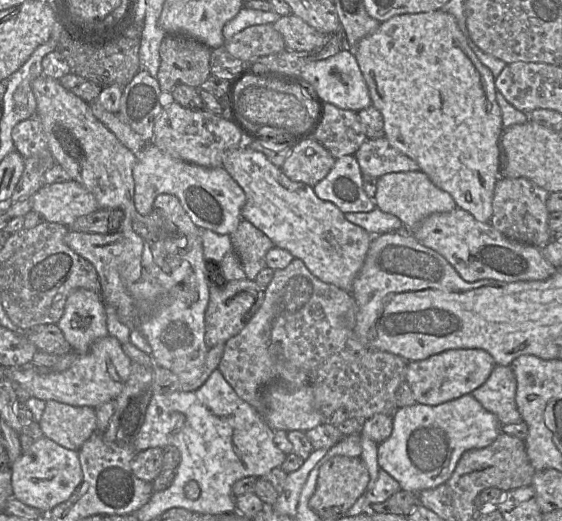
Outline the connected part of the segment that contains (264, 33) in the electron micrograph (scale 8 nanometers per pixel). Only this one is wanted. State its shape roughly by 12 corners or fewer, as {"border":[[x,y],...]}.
{"border":[[271,23],[245,28],[224,47],[244,63],[286,50]]}

